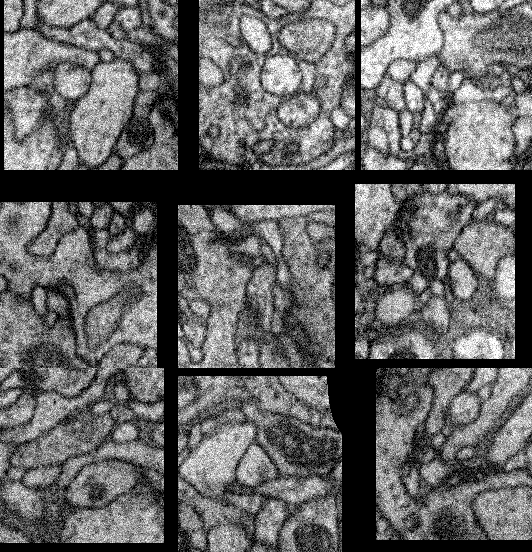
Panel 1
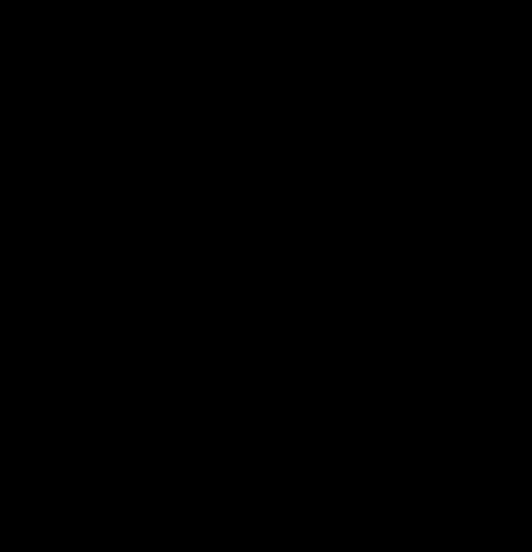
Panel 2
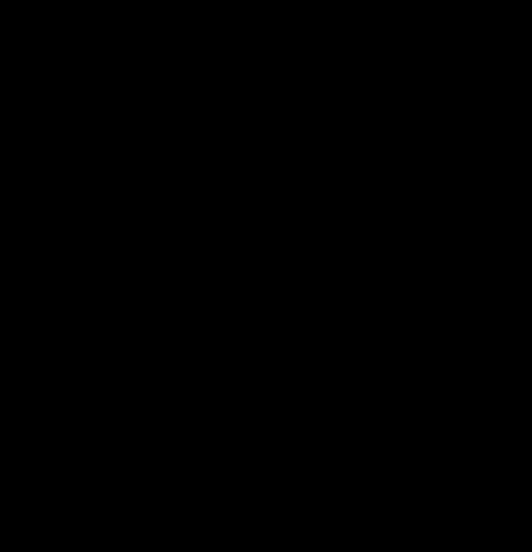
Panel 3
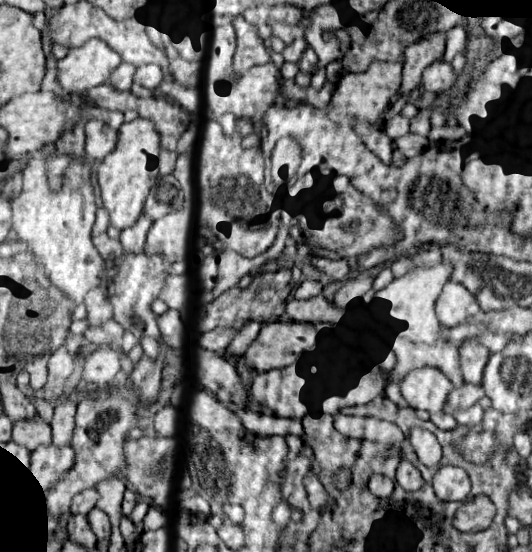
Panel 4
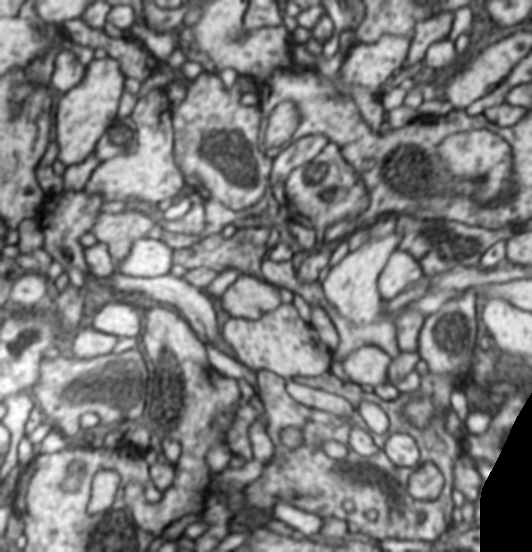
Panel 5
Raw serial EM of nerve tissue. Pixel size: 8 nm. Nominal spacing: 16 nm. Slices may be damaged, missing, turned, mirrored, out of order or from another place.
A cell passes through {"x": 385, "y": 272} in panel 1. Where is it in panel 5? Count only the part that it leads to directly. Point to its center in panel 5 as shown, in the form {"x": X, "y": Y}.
{"x": 39, "y": 263}

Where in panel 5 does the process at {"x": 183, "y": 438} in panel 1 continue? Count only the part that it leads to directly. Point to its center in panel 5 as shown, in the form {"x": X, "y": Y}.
{"x": 310, "y": 270}

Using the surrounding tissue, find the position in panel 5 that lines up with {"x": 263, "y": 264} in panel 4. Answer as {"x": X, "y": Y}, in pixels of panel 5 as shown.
{"x": 246, "y": 218}

